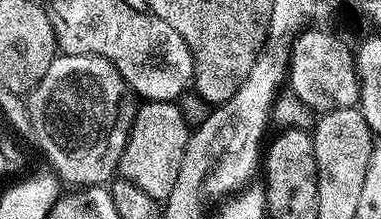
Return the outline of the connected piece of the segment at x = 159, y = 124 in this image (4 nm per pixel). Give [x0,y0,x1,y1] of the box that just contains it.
[118,101,192,201]

